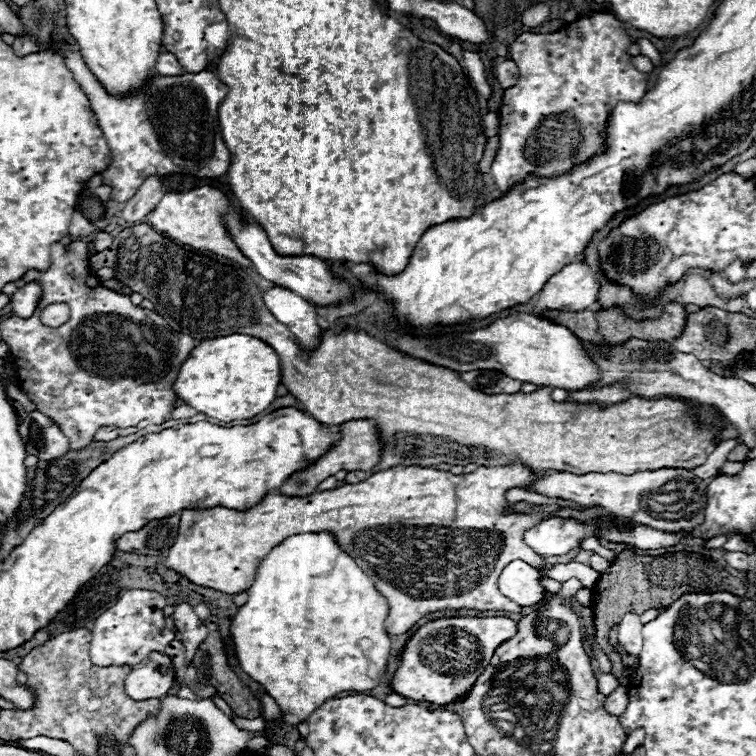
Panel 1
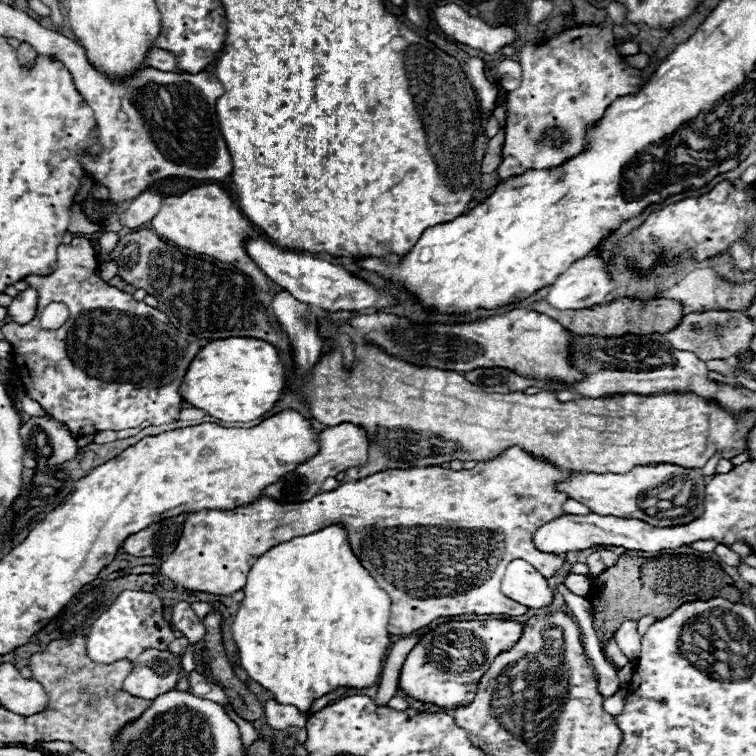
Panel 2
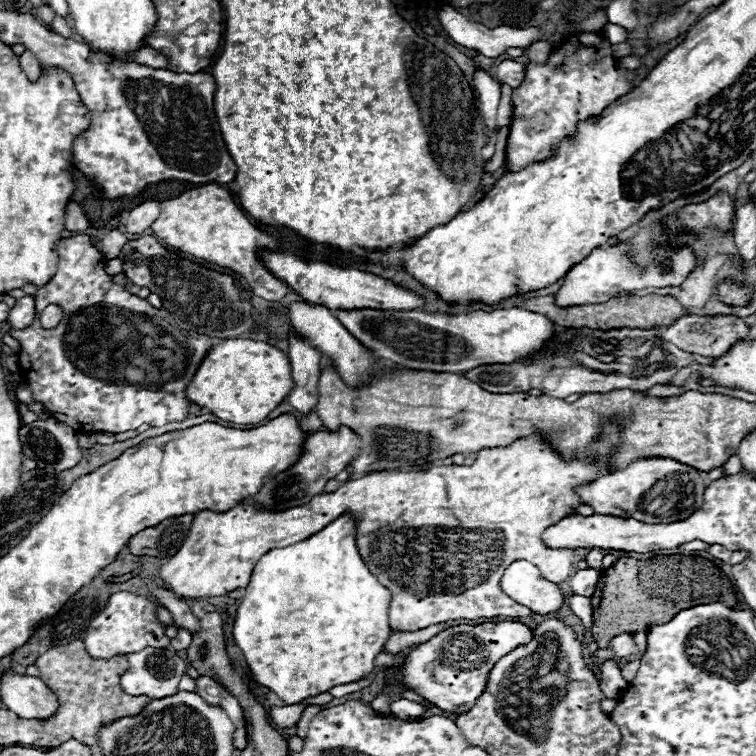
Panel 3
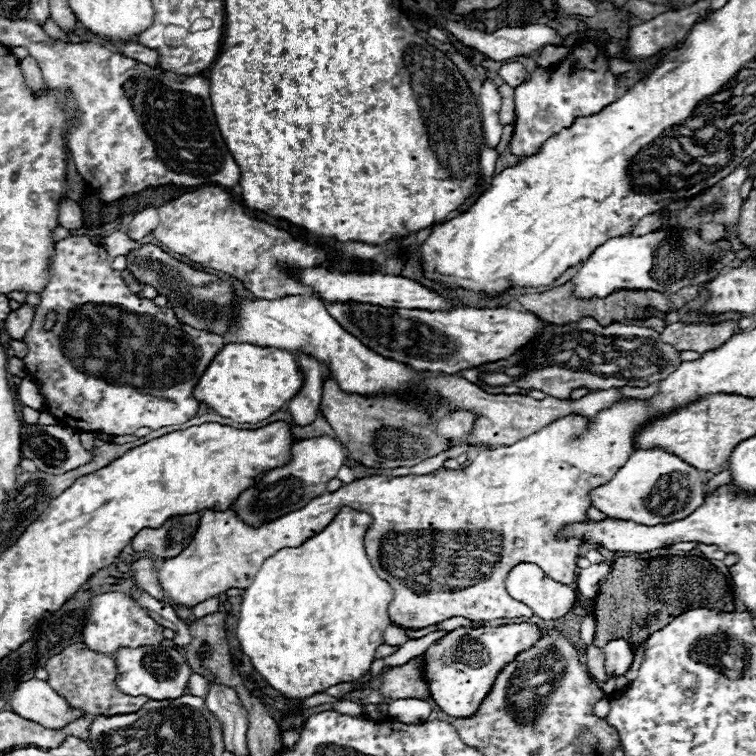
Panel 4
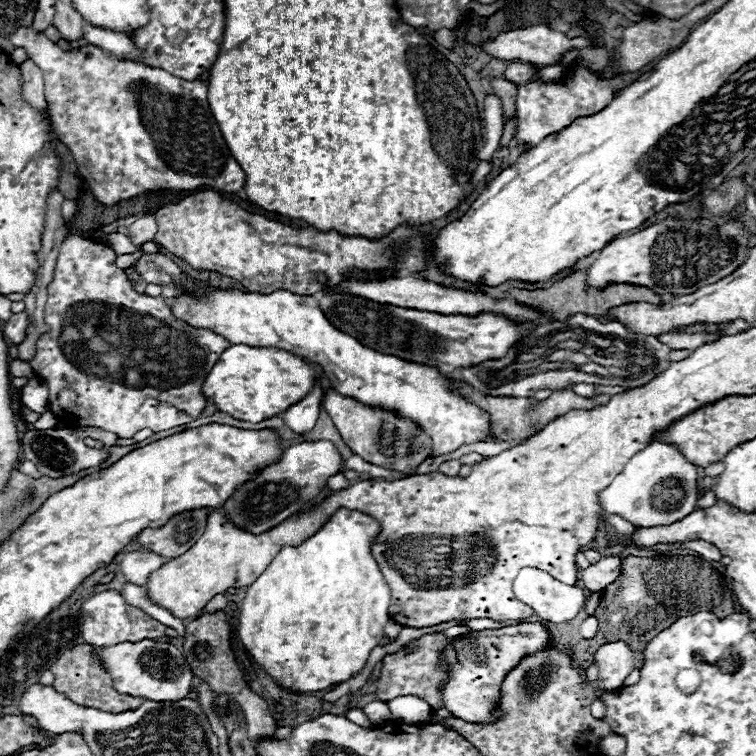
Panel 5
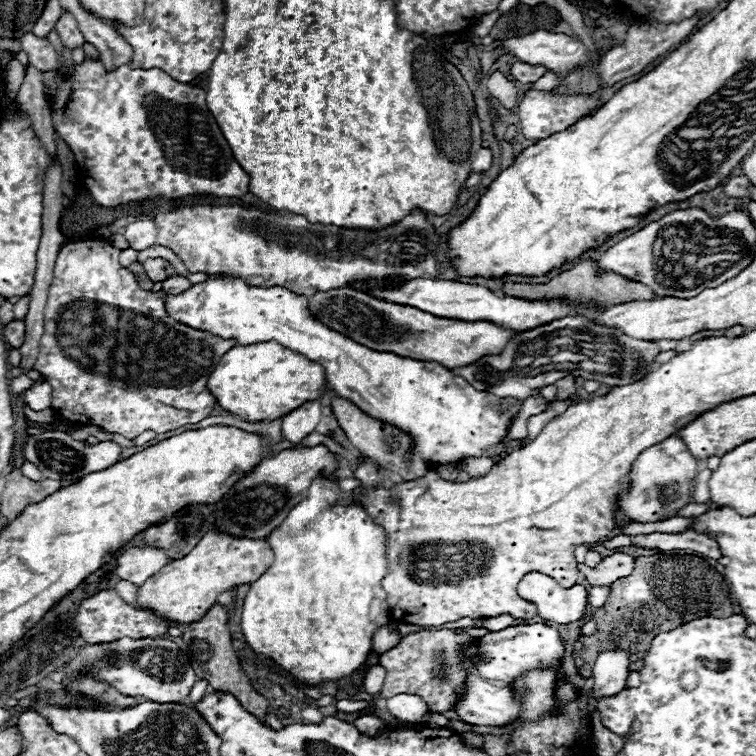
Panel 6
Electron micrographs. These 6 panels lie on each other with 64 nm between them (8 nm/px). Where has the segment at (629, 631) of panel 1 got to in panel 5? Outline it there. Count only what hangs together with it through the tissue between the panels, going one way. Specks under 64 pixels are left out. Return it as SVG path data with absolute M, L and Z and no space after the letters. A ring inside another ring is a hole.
M610 642L596 652L596 666L596 692L614 692L624 686L626 676L634 670L634 654L624 642Z

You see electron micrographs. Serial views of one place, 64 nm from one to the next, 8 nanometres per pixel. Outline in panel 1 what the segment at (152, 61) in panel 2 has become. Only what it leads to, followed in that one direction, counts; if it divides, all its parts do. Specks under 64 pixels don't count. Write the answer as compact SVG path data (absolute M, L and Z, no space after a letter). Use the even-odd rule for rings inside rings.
M160 52L158 54L156 70L158 70L158 74L164 74L164 76L182 76L182 74L186 74L186 70L180 66L178 58L170 52Z

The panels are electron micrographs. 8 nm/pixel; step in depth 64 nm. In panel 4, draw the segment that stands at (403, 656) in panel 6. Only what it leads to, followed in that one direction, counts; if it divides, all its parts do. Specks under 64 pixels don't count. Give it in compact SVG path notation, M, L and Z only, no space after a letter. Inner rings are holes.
M416 656L402 666L388 666L382 672L382 684L378 692L384 700L430 698L428 682L422 670L422 656Z

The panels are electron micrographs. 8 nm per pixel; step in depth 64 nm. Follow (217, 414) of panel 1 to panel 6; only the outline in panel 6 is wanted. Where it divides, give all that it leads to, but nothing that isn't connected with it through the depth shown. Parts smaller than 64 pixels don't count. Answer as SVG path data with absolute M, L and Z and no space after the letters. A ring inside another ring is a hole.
M274 340L234 346L222 356L216 370L208 378L208 388L214 394L216 402L224 410L242 416L248 422L284 418L302 404L320 398L324 386L326 370L318 362L306 358L304 354L288 350Z

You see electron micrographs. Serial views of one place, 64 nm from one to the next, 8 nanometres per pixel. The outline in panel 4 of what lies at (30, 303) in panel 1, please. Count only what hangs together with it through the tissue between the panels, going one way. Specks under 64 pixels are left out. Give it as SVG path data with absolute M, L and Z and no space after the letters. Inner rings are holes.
M22 304L18 310L10 312L10 316L6 318L8 336L14 338L14 340L22 340L22 336L32 326L32 318L34 318L34 312L32 312L32 308L28 304Z

